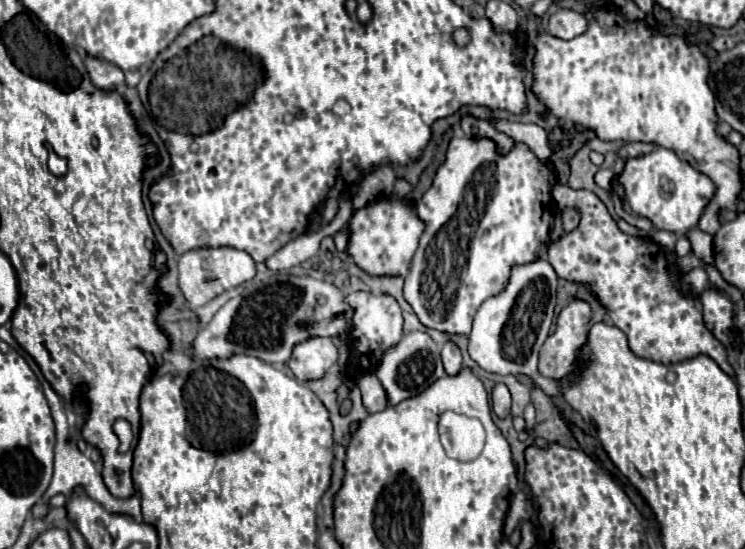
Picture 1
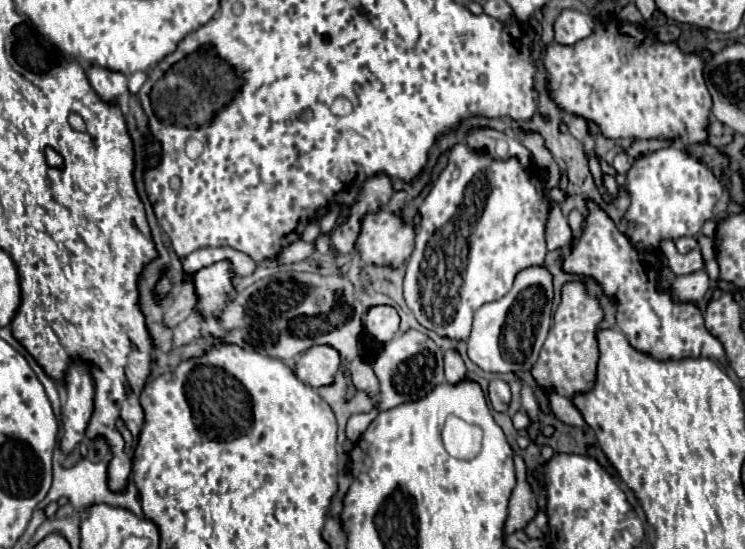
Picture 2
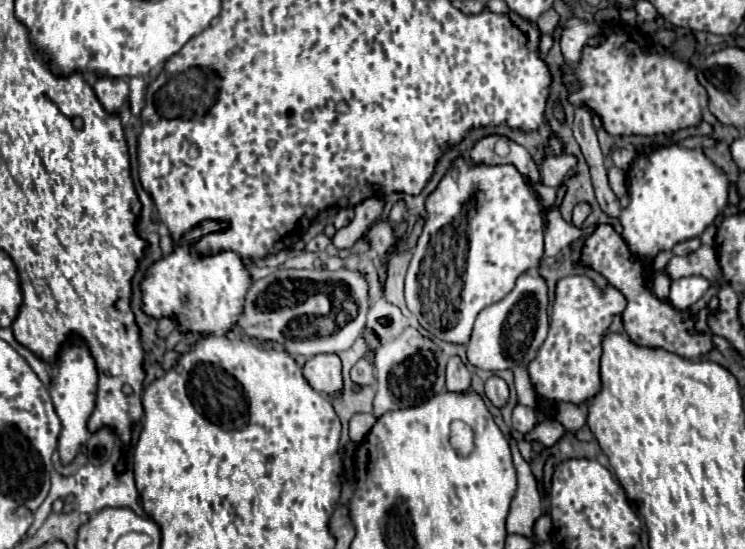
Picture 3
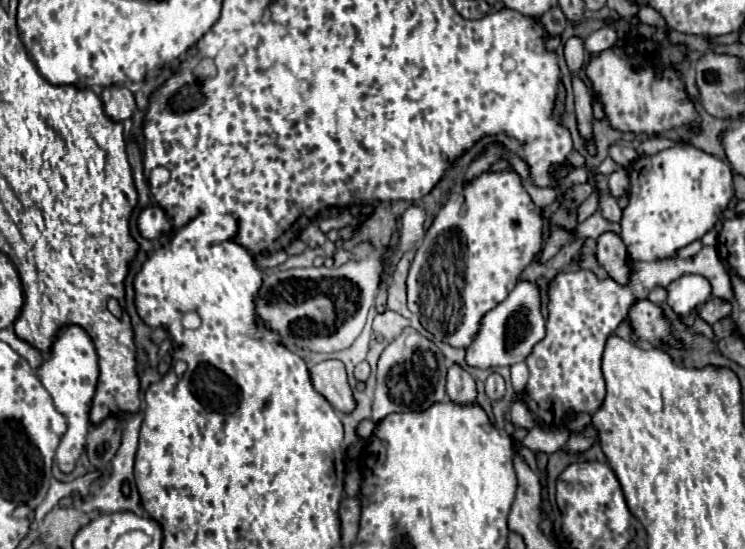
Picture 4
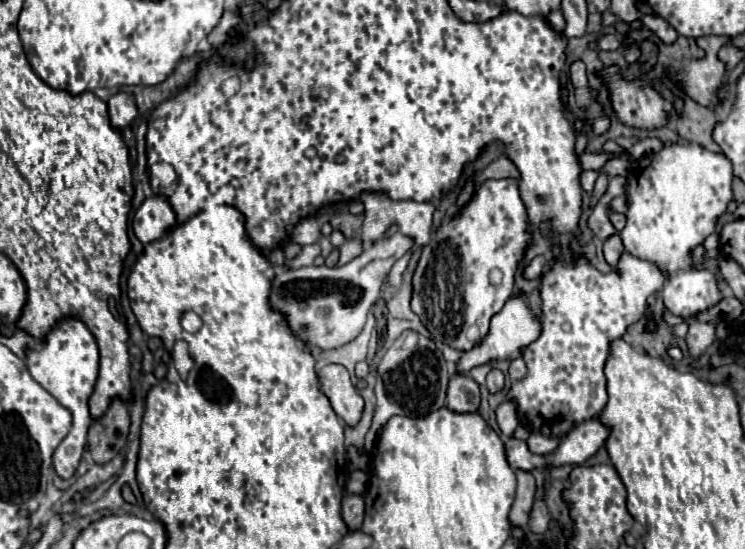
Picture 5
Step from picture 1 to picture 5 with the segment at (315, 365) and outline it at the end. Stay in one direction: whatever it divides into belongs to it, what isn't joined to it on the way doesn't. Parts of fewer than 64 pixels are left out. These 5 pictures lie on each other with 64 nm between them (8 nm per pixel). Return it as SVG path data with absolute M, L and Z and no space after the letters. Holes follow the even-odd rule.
M338 364L324 366L320 370L320 386L322 392L328 396L334 412L348 428L354 428L364 412L364 398L352 386L348 370Z

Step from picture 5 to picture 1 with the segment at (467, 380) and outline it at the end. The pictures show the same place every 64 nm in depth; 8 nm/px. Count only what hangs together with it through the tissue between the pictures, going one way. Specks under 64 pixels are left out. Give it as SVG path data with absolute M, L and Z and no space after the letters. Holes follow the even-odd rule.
M446 342L442 348L442 362L448 376L456 376L462 370L462 354L454 342Z

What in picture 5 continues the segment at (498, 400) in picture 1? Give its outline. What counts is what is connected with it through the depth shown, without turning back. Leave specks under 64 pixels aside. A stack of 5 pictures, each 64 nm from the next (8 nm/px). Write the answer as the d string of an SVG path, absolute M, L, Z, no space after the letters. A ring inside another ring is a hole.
M492 368L486 376L486 386L490 392L498 392L504 388L504 374L498 368Z

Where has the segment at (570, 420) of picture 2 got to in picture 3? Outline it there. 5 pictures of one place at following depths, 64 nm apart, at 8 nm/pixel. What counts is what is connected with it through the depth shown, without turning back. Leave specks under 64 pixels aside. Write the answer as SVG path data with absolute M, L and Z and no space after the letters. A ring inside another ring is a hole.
M558 404L558 414L556 420L570 432L576 432L586 424L586 408L576 406L576 404Z

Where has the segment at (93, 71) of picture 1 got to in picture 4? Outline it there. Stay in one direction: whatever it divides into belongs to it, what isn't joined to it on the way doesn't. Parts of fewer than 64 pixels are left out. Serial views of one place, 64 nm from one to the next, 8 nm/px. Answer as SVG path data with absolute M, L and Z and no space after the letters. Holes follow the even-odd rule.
M124 86L104 88L104 92L102 92L102 102L104 102L104 112L106 112L114 122L124 122L124 120L132 118L132 114L136 112L134 94L132 94L128 88L124 88Z

